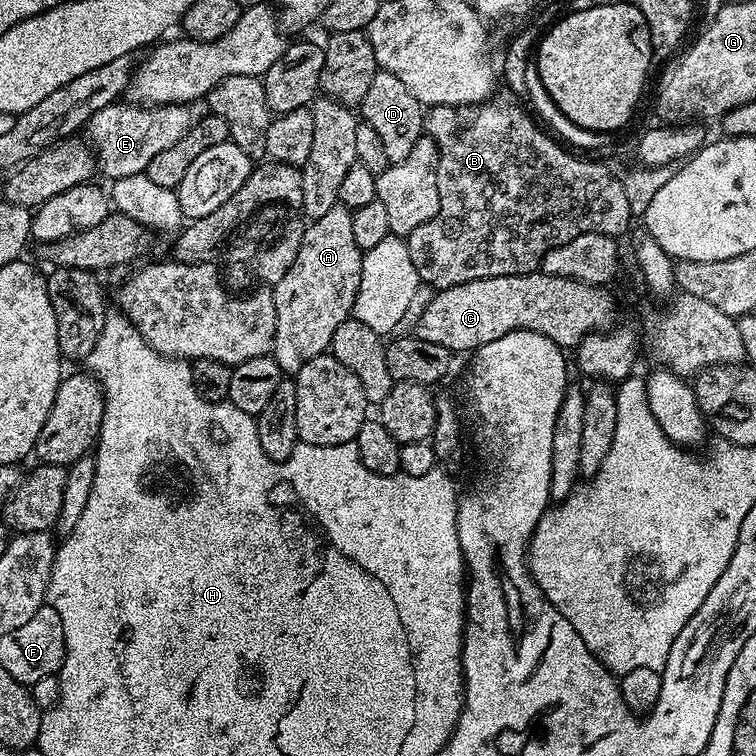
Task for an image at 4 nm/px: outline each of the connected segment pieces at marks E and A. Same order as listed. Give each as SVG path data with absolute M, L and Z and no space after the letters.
M117 102L98 110L98 114L88 119L86 133L99 171L105 172L112 182L147 173L151 160L174 146L192 128L192 110L187 104L145 106L131 102Z
M338 202L322 218L311 221L305 227L294 266L271 289L277 325L270 354L286 374L295 374L310 358L325 355L331 349L334 330L352 316L364 261L364 252L354 242L352 214L353 209Z

